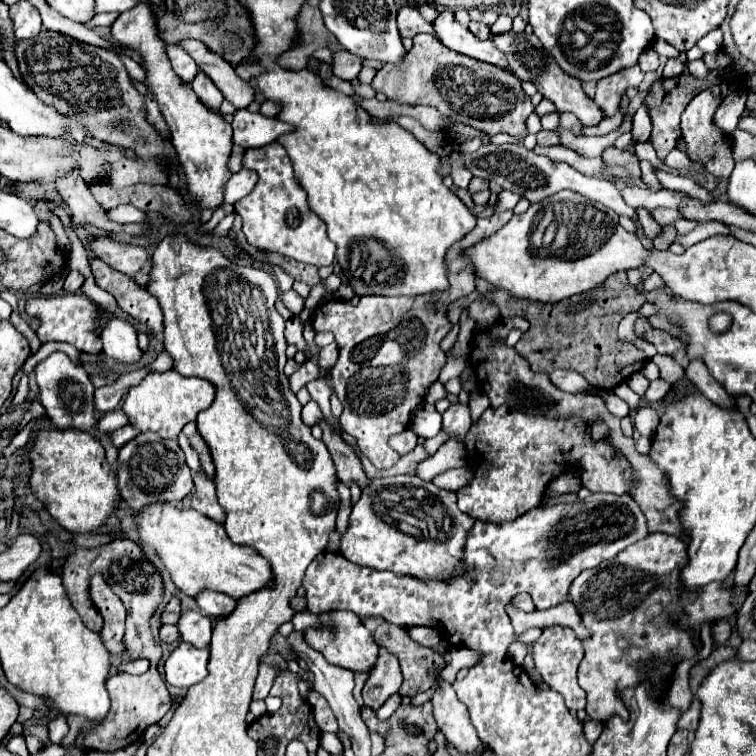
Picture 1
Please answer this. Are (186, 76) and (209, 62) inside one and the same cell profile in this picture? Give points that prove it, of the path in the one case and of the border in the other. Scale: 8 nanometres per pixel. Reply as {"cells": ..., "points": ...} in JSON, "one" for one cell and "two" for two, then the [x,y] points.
{"cells":"two","points":[[179,44],[179,46],[182,46],[190,54],[190,57],[192,57],[192,59],[194,59],[194,61],[198,64],[199,70]]}

